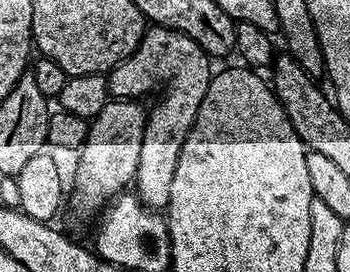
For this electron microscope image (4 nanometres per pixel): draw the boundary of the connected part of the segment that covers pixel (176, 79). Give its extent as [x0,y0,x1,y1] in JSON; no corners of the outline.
[108,27,211,211]

